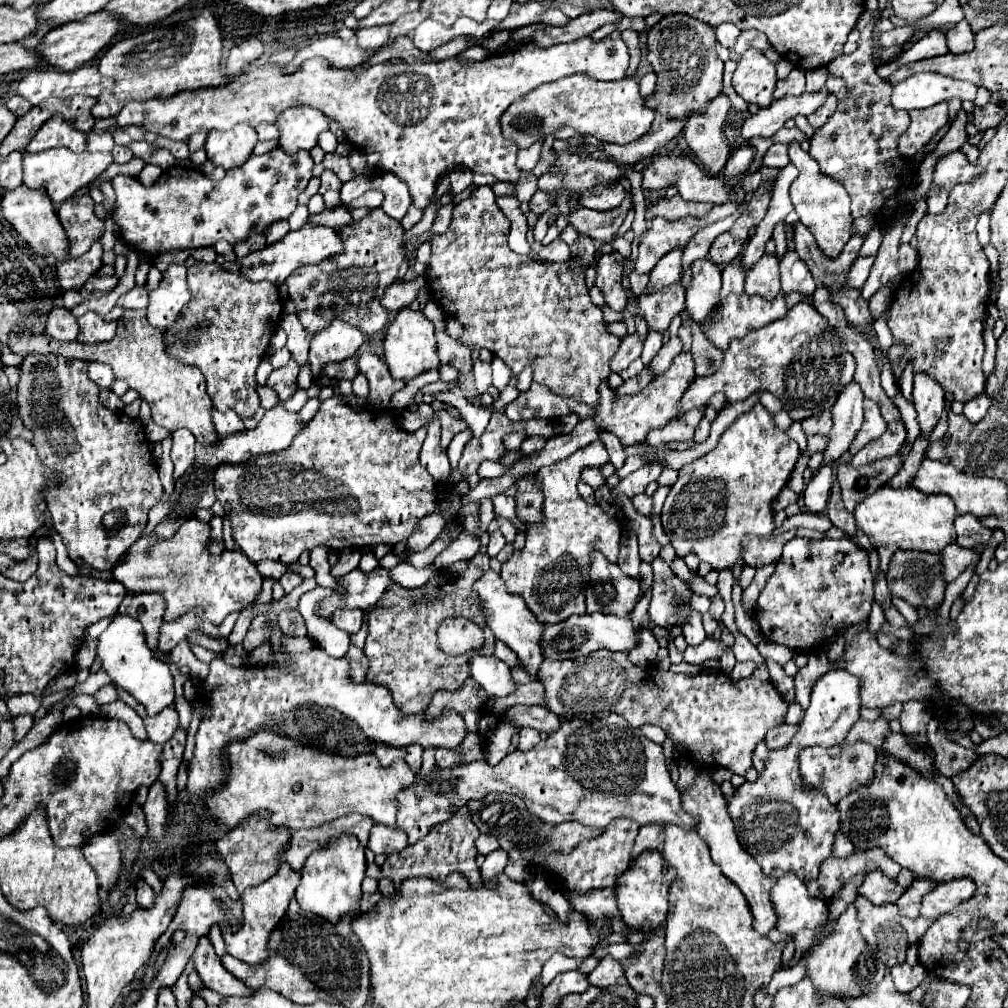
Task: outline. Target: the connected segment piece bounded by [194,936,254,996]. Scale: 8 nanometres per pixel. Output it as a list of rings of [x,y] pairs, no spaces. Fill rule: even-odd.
[[[202,936],[202,940],[198,942],[198,948],[194,952],[194,964],[196,964],[196,972],[200,974],[206,988],[210,988],[222,996],[252,996],[254,994],[254,992],[250,992],[250,988],[244,982],[234,978],[222,966],[222,960],[216,956],[214,946],[206,936]]]

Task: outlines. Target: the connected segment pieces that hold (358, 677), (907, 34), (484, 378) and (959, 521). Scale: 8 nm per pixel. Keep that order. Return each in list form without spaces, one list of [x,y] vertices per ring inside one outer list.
[[[350,648],[348,650],[348,660],[350,660],[350,678],[354,682],[366,682],[366,670],[368,670],[368,660],[360,648]]]
[[[904,26],[904,28],[894,28],[890,32],[884,32],[880,34],[878,38],[878,44],[884,46],[884,48],[890,48],[890,46],[904,46],[906,42],[910,42],[914,36],[914,28],[912,26]]]
[[[476,362],[474,364],[474,380],[476,380],[476,390],[482,394],[488,390],[488,386],[492,384],[492,368],[488,362]]]
[[[958,516],[956,518],[956,534],[958,534],[956,544],[960,544],[960,548],[962,546],[972,548],[980,542],[988,542],[992,536],[992,530],[986,530],[976,516]]]

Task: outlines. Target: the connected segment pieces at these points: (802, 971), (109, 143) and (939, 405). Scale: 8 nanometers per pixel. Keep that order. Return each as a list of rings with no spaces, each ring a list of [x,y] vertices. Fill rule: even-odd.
[[[798,962],[796,966],[790,966],[790,968],[782,968],[778,972],[774,972],[772,976],[772,982],[768,984],[768,994],[774,998],[774,994],[780,990],[780,988],[786,988],[786,986],[794,986],[798,984],[802,978],[806,978],[806,966],[804,962]]]
[[[88,132],[88,152],[110,152],[114,148],[114,140],[110,136],[110,132],[106,134],[94,134],[94,132]]]
[[[916,374],[914,376],[914,408],[918,412],[916,420],[918,420],[918,426],[920,426],[920,434],[930,434],[938,420],[940,420],[940,414],[944,410],[944,392],[942,388],[938,386],[938,382],[930,380],[930,376],[926,374]]]

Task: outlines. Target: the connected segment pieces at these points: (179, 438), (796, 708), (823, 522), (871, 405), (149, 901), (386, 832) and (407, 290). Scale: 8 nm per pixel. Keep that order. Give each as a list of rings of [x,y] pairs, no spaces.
[[[186,428],[172,432],[172,462],[174,462],[174,480],[178,480],[178,476],[182,476],[182,472],[186,472],[186,468],[190,466],[190,460],[194,460],[194,434]]]
[[[797,701],[788,703],[788,710],[785,720],[787,724],[799,724],[802,721],[803,716],[804,712]]]
[[[800,511],[797,515],[787,518],[781,527],[776,528],[772,532],[772,536],[776,537],[785,531],[798,527],[826,532],[833,527],[833,524],[824,514],[813,514],[808,511]]]
[[[864,400],[864,424],[862,424],[862,432],[858,432],[854,444],[850,446],[850,454],[854,456],[854,452],[858,452],[860,448],[864,448],[868,442],[876,440],[882,436],[882,432],[886,430],[886,422],[880,414],[880,408],[874,400]]]
[[[138,878],[136,880],[136,900],[138,900],[138,906],[140,908],[150,908],[152,904],[154,904],[154,890],[142,880],[142,878]]]
[[[374,826],[368,848],[374,854],[398,854],[408,846],[408,836],[400,828],[388,828],[388,826]]]
[[[424,276],[416,278],[414,282],[394,282],[394,284],[390,284],[390,288],[386,288],[386,292],[382,296],[382,306],[388,312],[398,312],[398,310],[406,308],[412,300],[416,300],[416,292],[424,284],[426,284]]]

